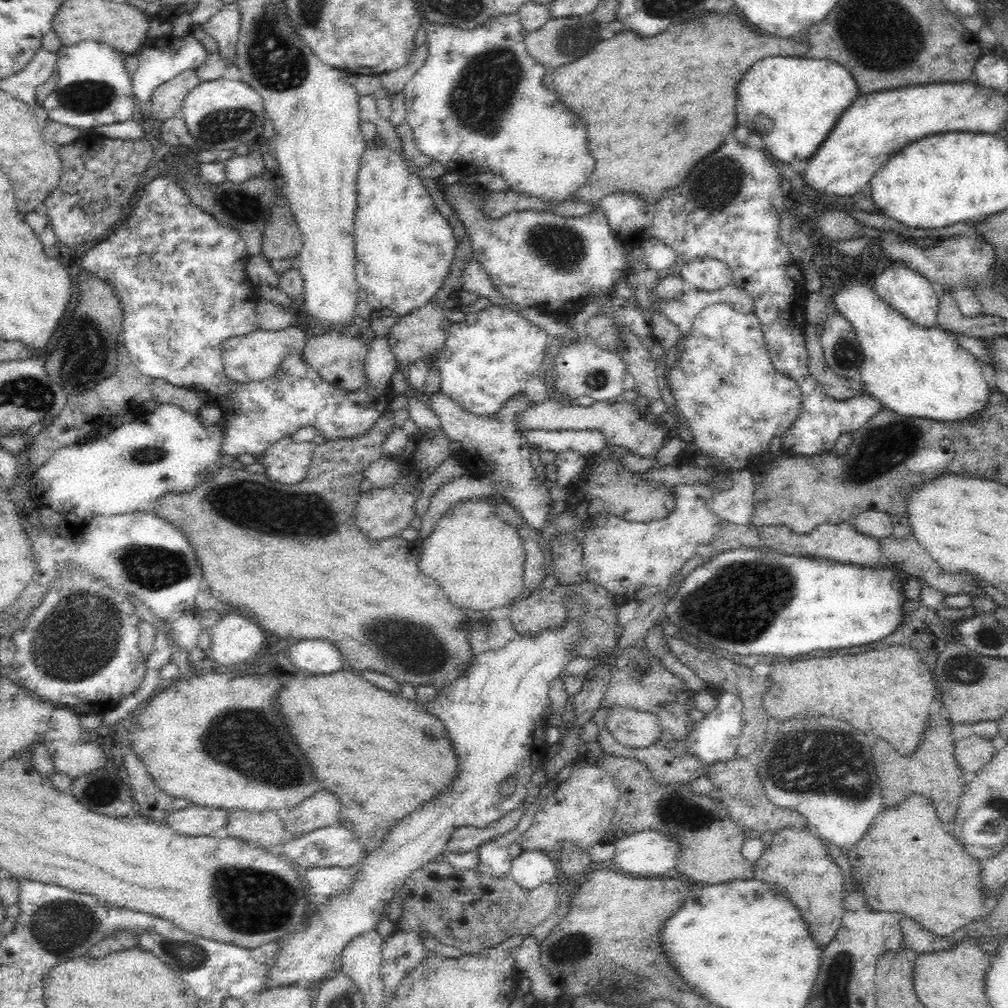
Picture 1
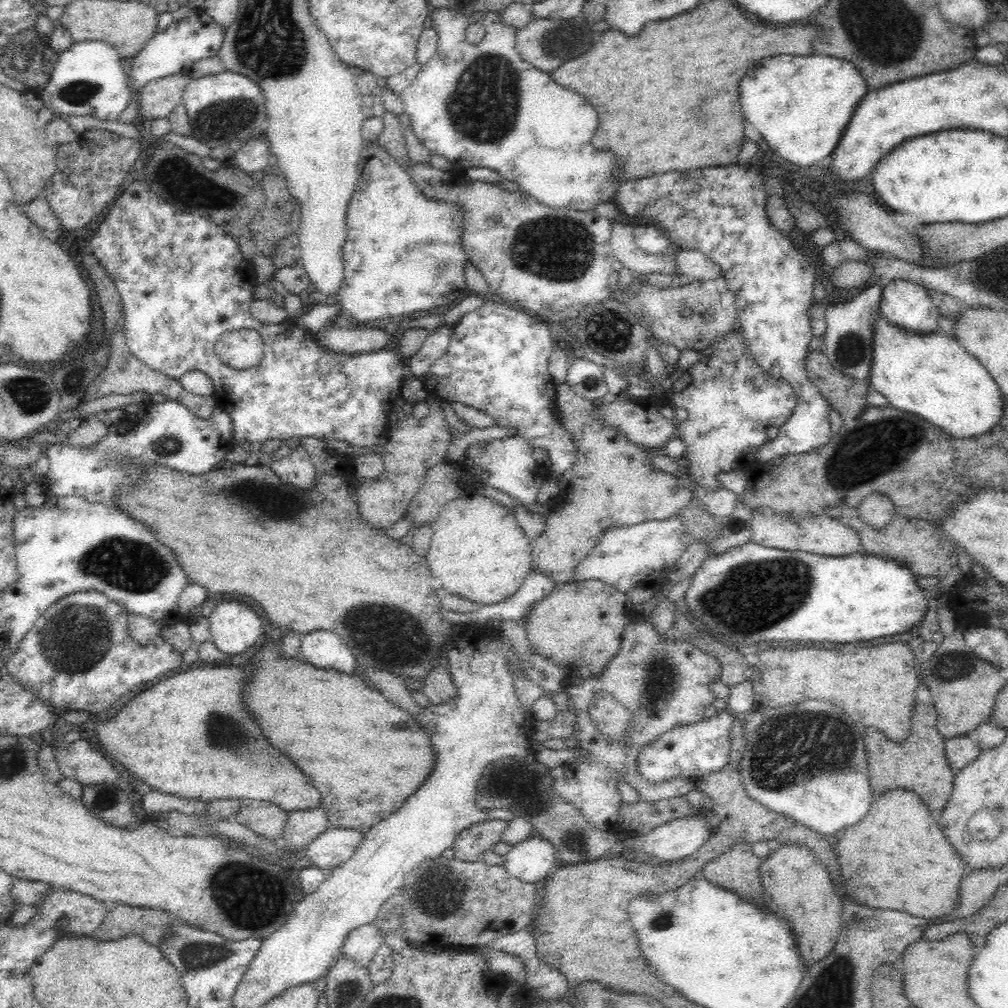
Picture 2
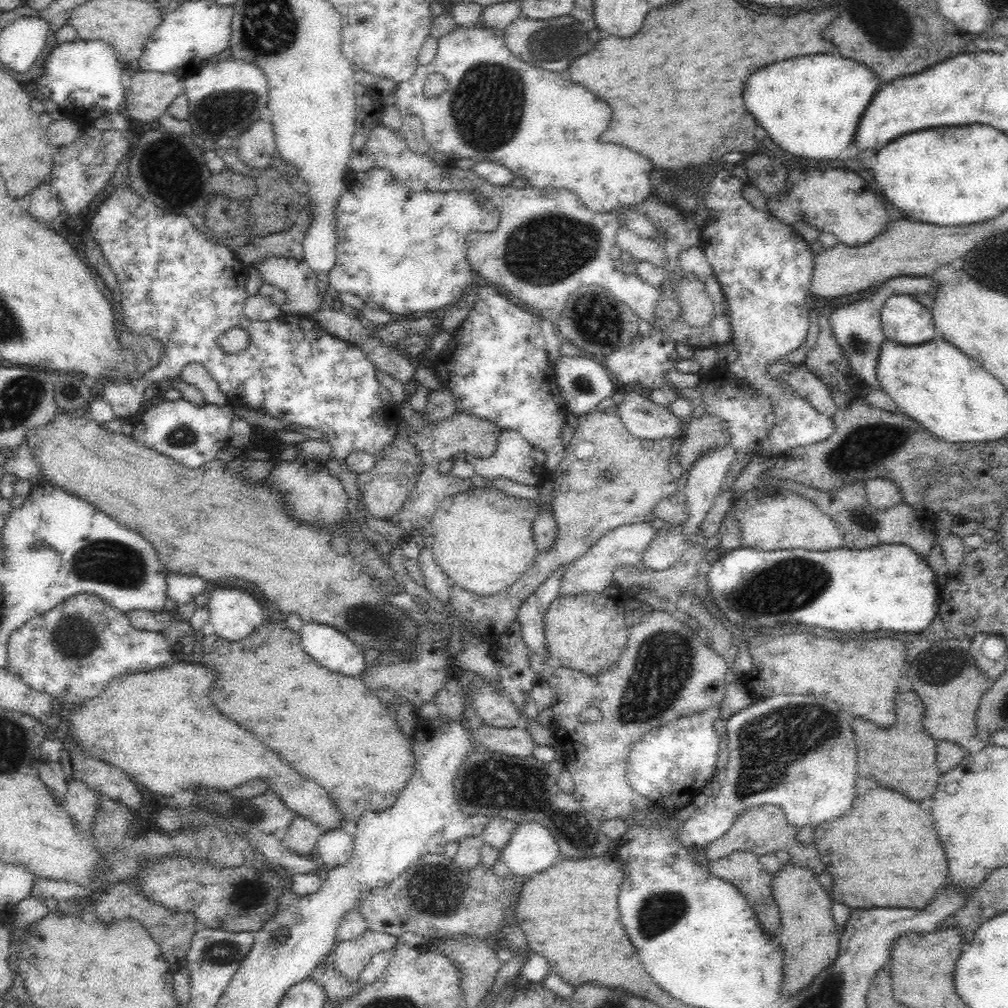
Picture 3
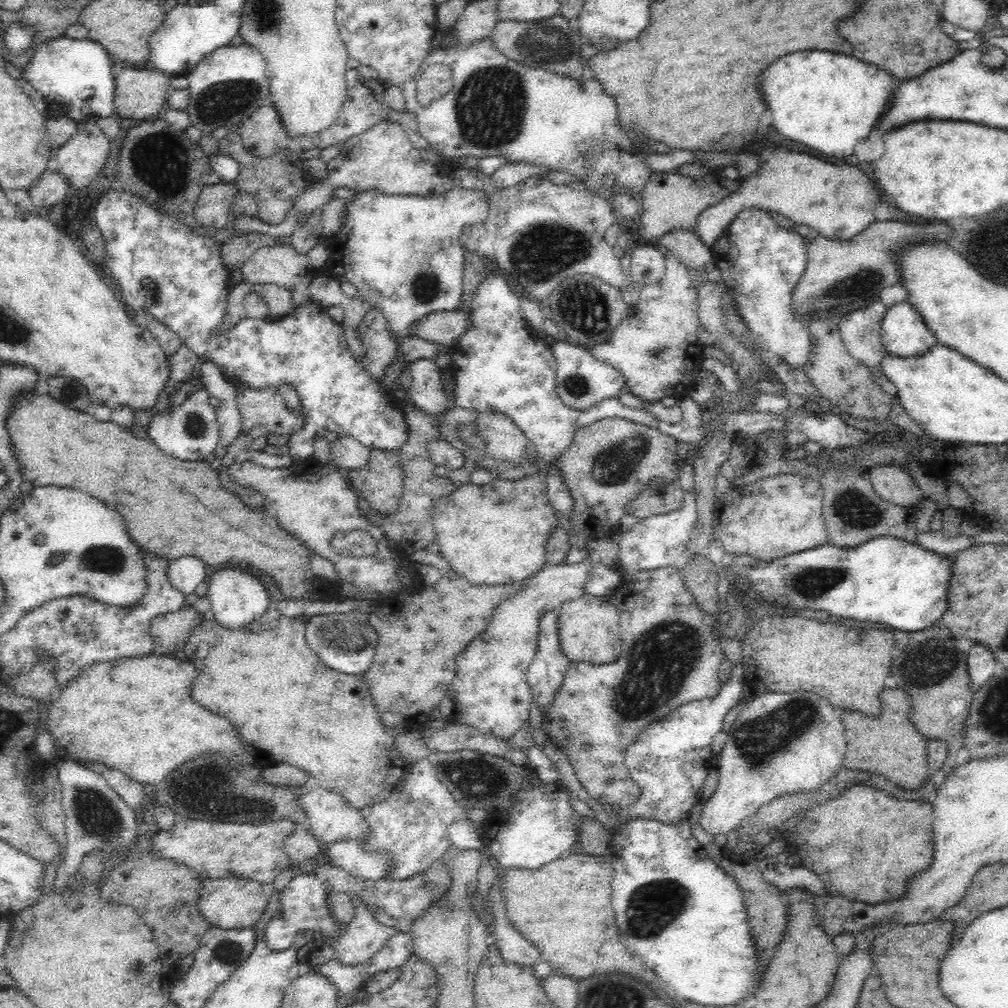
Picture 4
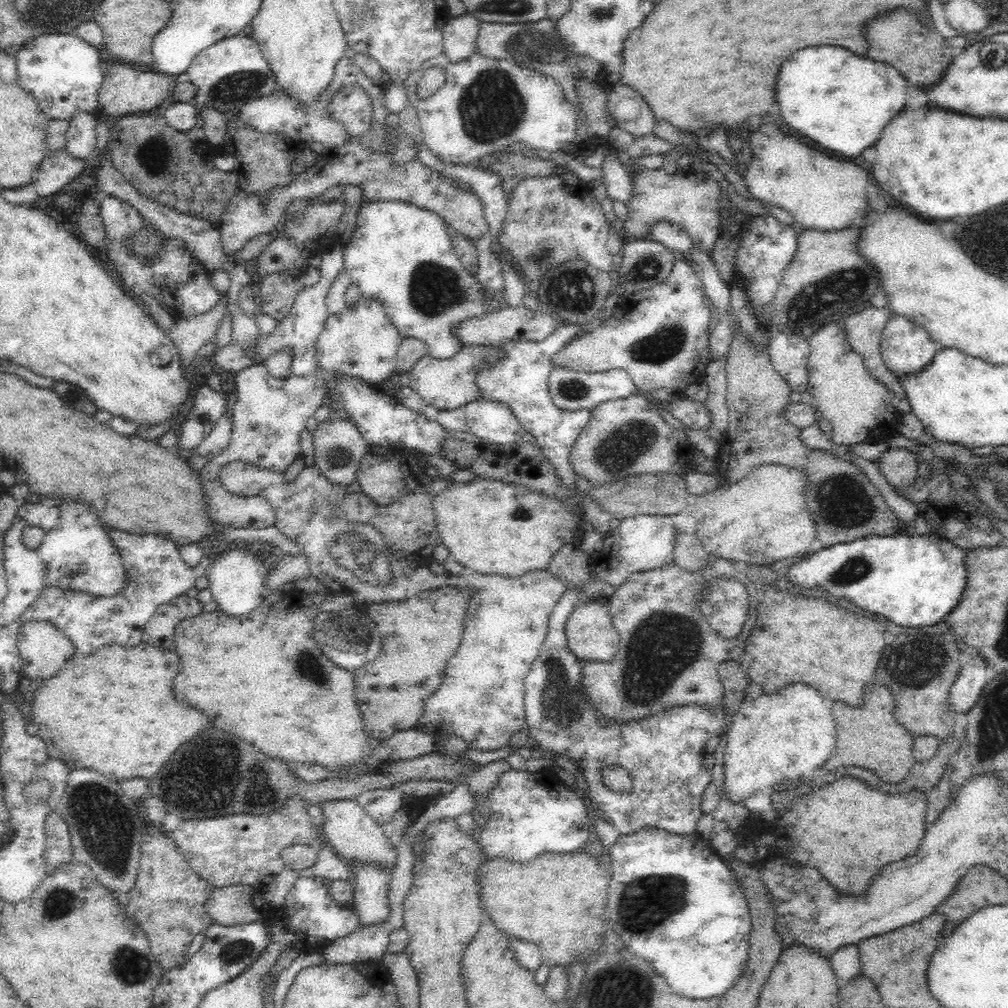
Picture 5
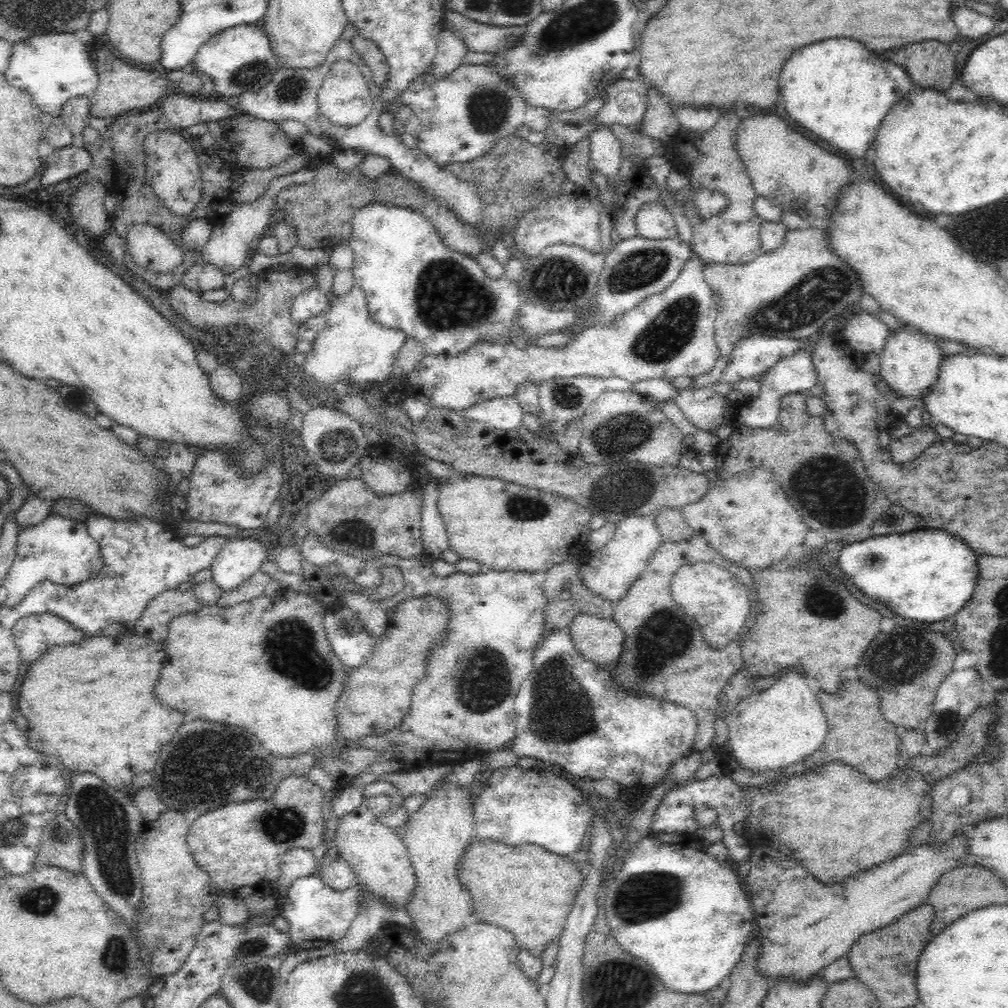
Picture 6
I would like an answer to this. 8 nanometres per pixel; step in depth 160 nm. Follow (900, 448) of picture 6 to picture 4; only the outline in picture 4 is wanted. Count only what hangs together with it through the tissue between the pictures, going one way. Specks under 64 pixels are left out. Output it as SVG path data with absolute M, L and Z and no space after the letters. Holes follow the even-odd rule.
M876 466L869 474L875 494L891 504L915 509L926 498L909 470L900 466Z

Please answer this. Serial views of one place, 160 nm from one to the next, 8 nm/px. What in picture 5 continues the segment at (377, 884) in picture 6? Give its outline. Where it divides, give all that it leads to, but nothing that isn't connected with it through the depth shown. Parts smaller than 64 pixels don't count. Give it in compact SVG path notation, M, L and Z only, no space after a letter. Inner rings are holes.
M350 799L328 800L322 802L321 836L345 860L366 860L384 868L393 868L396 864L397 850L392 847L391 839L383 831L376 819L373 819L358 803Z

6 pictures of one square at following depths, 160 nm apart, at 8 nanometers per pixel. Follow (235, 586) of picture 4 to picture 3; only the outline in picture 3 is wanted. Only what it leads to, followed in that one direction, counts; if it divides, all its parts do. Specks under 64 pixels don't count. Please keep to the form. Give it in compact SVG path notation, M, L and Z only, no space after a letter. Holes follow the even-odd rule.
M216 588L209 599L209 623L225 641L242 641L264 622L262 604L244 590Z

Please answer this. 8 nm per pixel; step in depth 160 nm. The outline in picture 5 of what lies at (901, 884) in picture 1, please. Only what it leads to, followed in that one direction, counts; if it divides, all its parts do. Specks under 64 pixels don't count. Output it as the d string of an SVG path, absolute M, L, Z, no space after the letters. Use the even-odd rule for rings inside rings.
M842 776L830 786L796 800L786 814L778 814L776 819L780 818L782 824L786 820L786 832L778 837L782 841L777 846L786 856L803 865L808 860L808 866L816 868L842 895L861 895L886 864L902 860L918 850L928 826L924 818L926 809L927 793L924 791L888 796L872 790L858 778Z

